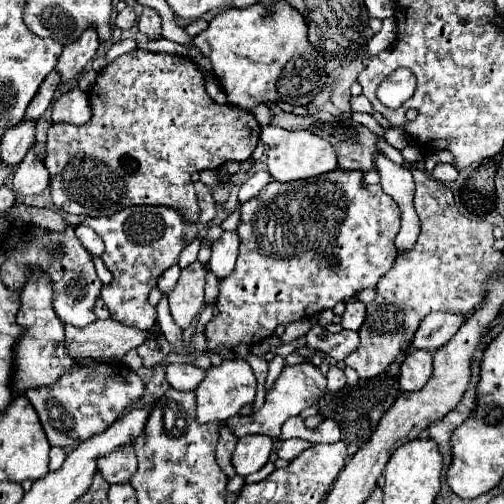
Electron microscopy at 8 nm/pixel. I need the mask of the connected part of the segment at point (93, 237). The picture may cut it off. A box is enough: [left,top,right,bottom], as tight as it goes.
[76,225,104,257]

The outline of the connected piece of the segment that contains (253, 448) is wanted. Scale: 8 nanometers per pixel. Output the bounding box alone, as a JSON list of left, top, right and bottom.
[232,435,272,477]

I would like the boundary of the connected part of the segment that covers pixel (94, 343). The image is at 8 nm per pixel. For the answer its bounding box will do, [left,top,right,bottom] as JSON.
[66,319,152,361]

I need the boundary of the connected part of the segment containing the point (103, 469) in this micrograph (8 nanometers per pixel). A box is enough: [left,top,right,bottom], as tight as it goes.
[98,445,136,483]

